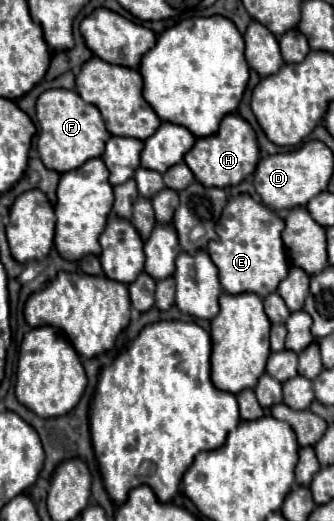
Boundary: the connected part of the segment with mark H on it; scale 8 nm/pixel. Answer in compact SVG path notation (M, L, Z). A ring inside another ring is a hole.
M230 114L222 120L220 130L214 136L206 136L206 138L198 138L194 148L190 148L190 152L186 152L184 162L188 164L188 168L194 172L196 180L210 186L218 186L218 188L226 188L226 186L234 186L238 182L242 182L246 176L250 176L258 164L258 142L256 142L256 134L252 130L252 126L238 114Z

